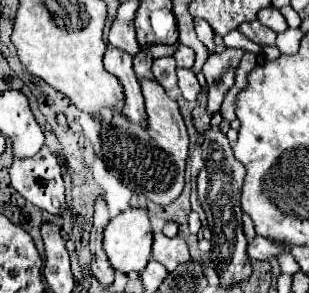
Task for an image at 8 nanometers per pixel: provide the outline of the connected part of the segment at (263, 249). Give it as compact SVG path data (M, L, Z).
M256 237L254 241L248 243L248 257L250 259L258 259L258 261L264 261L268 257L276 257L282 251L288 251L288 249L284 245L274 245L266 237Z

